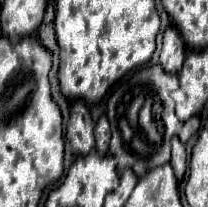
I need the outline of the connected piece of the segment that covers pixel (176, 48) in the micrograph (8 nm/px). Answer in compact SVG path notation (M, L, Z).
M168 26L166 32L164 32L160 64L166 72L176 74L176 72L180 72L180 68L184 64L184 58L186 58L186 44L184 44L180 32L176 28Z

